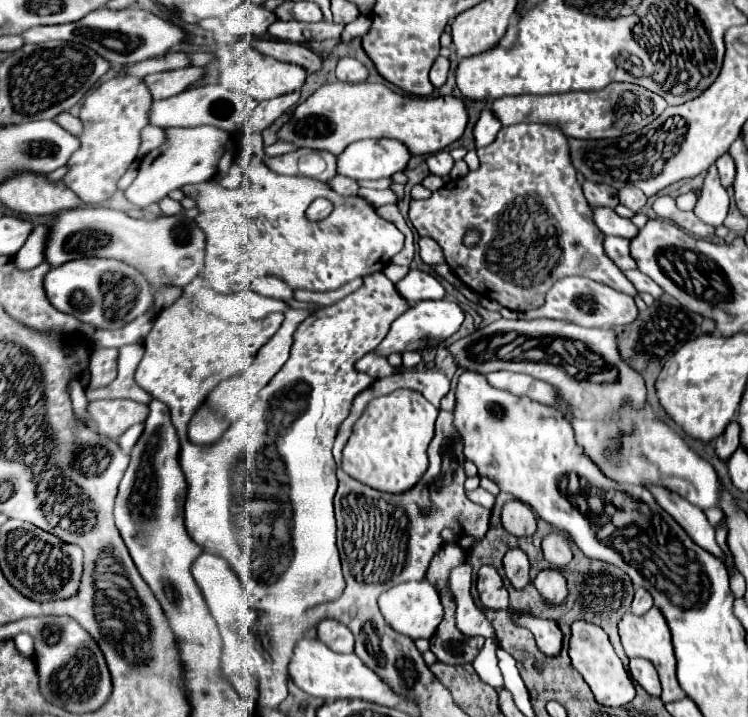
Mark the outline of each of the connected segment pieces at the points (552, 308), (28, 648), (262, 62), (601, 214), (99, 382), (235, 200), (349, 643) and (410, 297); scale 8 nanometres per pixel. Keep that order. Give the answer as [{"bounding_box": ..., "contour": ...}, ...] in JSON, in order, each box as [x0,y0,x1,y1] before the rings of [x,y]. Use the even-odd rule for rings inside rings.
[{"bounding_box":[523,277,637,327],"contour":[[[565,277],[557,281],[551,291],[547,293],[547,301],[543,307],[535,311],[523,313],[527,319],[537,319],[537,317],[547,317],[547,319],[565,319],[583,327],[617,327],[617,325],[627,325],[635,321],[637,317],[637,307],[631,295],[619,293],[603,283],[597,283],[587,277]]]},{"bounding_box":[13,633,33,657],"contour":[[[19,633],[13,641],[15,641],[15,647],[17,647],[17,651],[19,651],[21,655],[33,657],[33,637],[31,637],[31,635]]]},{"bounding_box":[219,51,307,101],"contour":[[[245,51],[237,61],[233,61],[227,67],[221,67],[221,75],[219,75],[219,83],[227,89],[233,91],[243,91],[251,97],[255,97],[257,101],[265,101],[265,99],[273,99],[273,97],[281,97],[293,91],[299,91],[307,79],[307,69],[293,65],[293,63],[283,63],[277,61],[273,57],[261,55],[257,51]]]},{"bounding_box":[591,207,637,239],"contour":[[[591,207],[591,213],[593,213],[595,225],[605,235],[617,235],[617,237],[625,237],[625,239],[633,239],[637,235],[637,227],[631,223],[631,219],[619,217],[613,209],[605,209],[605,207],[593,209]]]},{"bounding_box":[89,349,117,387],"contour":[[[95,349],[91,355],[91,383],[89,387],[107,387],[117,377],[117,349]]]},{"bounding_box":[183,161,403,293],"contour":[[[255,161],[255,163],[253,163],[253,169],[249,169],[249,173],[247,173],[247,181],[245,181],[245,185],[241,185],[241,187],[237,187],[237,189],[225,189],[225,187],[221,187],[217,181],[211,179],[211,181],[205,181],[205,183],[201,183],[201,185],[185,185],[183,193],[185,193],[185,197],[195,199],[195,205],[197,205],[199,209],[203,209],[201,215],[195,217],[195,221],[197,221],[197,225],[199,225],[199,227],[205,231],[205,235],[207,235],[205,281],[207,281],[207,287],[215,289],[217,293],[237,293],[237,291],[243,291],[243,289],[247,287],[247,279],[253,281],[253,279],[257,279],[257,277],[265,277],[265,275],[277,275],[279,279],[283,279],[285,283],[289,283],[289,287],[291,287],[293,291],[295,291],[295,289],[307,289],[307,291],[331,291],[331,289],[337,289],[337,287],[345,285],[345,283],[351,281],[351,279],[365,277],[365,275],[375,273],[375,271],[383,271],[383,267],[391,261],[391,257],[403,249],[403,237],[401,237],[401,231],[397,231],[397,227],[389,225],[389,221],[381,219],[381,217],[375,213],[375,207],[369,205],[365,199],[361,199],[361,197],[343,197],[343,195],[335,193],[331,187],[327,187],[327,183],[321,183],[321,181],[317,181],[317,179],[277,175],[277,173],[273,173],[273,171],[271,171],[263,161]],[[317,197],[327,197],[327,199],[335,205],[335,209],[333,209],[333,213],[331,213],[325,221],[317,221],[317,223],[313,223],[313,221],[309,221],[309,219],[305,217],[305,209],[307,209],[307,207],[309,207]]]},{"bounding_box":[317,619,355,653],"contour":[[[325,619],[317,625],[317,637],[337,653],[354,653],[355,639],[353,633],[335,619]]]},{"bounding_box":[395,269,445,303],"contour":[[[411,269],[401,281],[395,283],[395,289],[407,303],[445,297],[445,287],[441,285],[441,281],[435,275],[419,271],[419,269]]]}]

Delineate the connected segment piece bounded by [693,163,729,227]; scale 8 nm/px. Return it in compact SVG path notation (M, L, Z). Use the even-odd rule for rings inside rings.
M715 163L707 169L701 191L703 193L701 193L701 197L699 197L699 201L693 209L695 215L703 223L709 223L709 225L715 225L715 227L721 225L725 215L727 215L727 209L729 209L729 195L719 181L719 173L717 173Z

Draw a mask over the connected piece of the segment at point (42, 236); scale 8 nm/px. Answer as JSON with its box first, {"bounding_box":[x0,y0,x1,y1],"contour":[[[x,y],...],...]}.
{"bounding_box":[15,223,49,269],"contour":[[[49,223],[37,225],[29,235],[27,243],[15,255],[15,265],[19,269],[33,269],[45,261],[45,241],[49,239]]]}

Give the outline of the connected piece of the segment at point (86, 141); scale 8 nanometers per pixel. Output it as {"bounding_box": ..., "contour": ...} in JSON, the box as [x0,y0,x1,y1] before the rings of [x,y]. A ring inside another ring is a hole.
{"bounding_box":[63,75,151,205],"contour":[[[119,75],[105,83],[101,83],[91,95],[83,99],[81,105],[81,121],[83,121],[83,135],[79,135],[81,147],[73,157],[69,159],[69,173],[63,177],[63,183],[85,203],[85,205],[99,205],[105,199],[109,199],[117,191],[117,181],[123,177],[127,167],[135,161],[139,145],[141,145],[141,129],[149,123],[149,111],[151,111],[151,93],[141,77],[133,75]]]}

